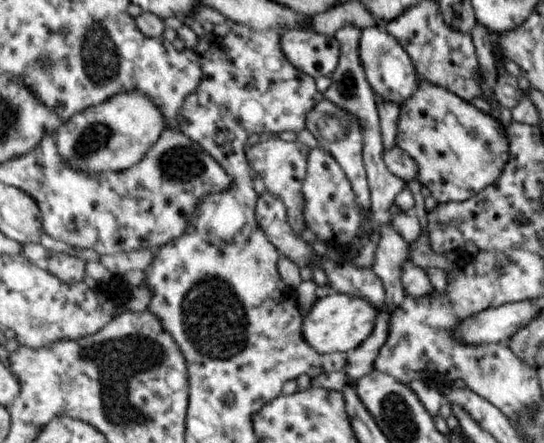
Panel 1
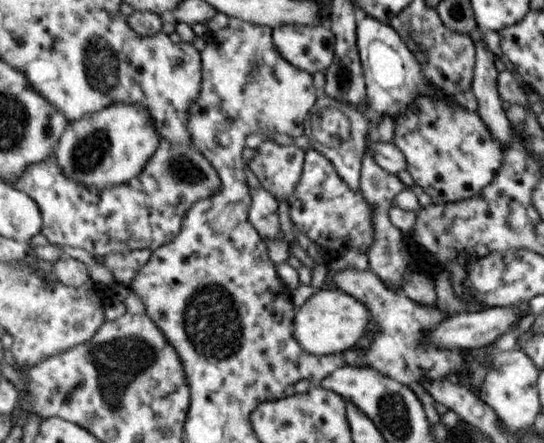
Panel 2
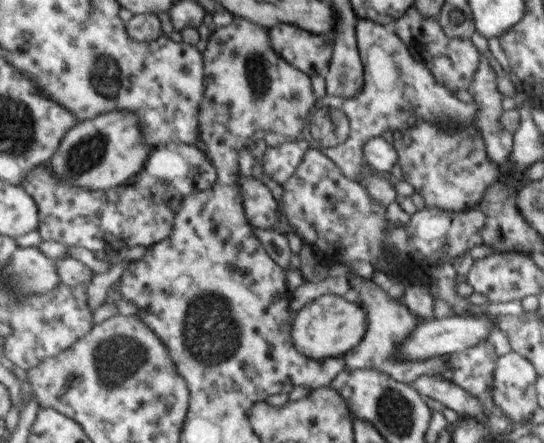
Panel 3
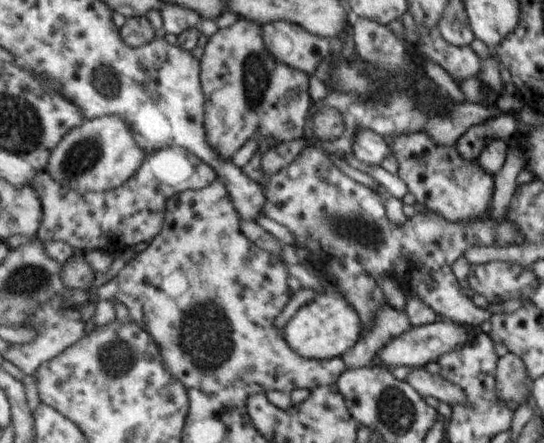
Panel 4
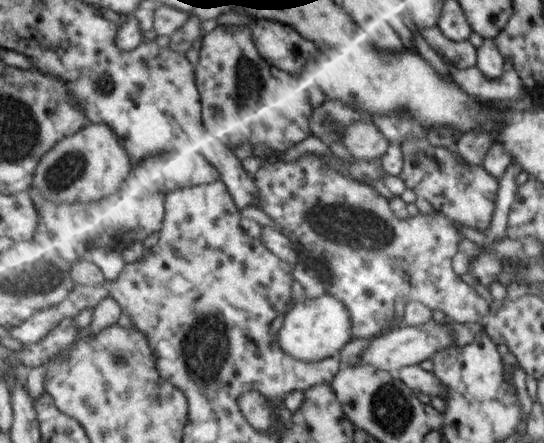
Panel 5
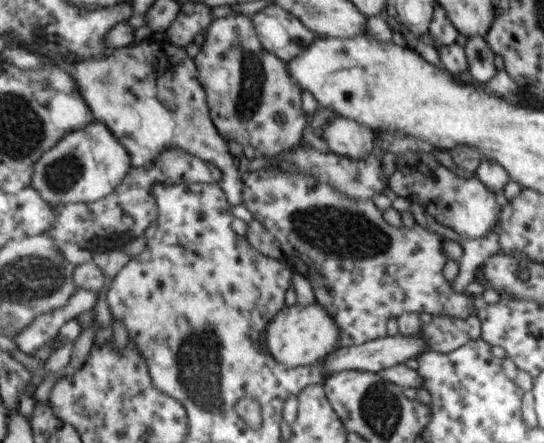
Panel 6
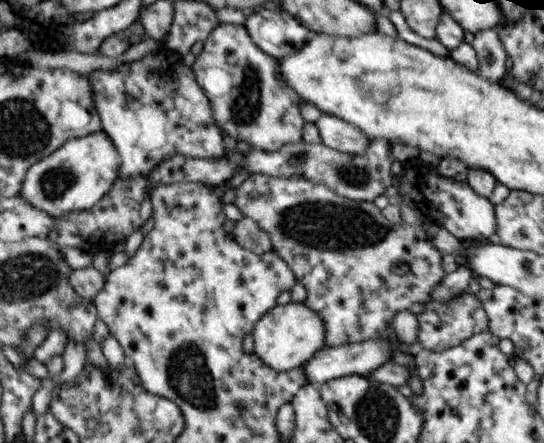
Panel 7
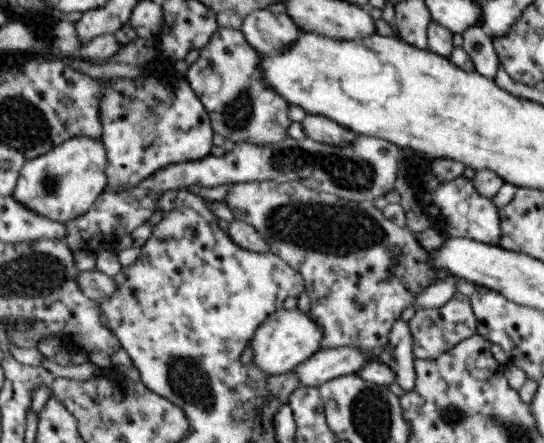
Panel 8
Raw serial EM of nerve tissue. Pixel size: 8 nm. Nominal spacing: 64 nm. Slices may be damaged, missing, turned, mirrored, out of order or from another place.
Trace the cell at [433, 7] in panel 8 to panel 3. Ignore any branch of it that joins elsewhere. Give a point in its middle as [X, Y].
[498, 3]

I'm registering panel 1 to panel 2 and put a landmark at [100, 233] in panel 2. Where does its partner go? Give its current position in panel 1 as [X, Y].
[97, 230]

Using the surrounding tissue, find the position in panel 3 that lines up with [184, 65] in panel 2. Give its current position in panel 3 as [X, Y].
[188, 65]

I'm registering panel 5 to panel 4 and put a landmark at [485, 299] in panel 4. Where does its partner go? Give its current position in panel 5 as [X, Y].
[489, 293]

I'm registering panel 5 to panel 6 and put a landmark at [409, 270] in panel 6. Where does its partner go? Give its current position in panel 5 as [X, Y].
[414, 262]

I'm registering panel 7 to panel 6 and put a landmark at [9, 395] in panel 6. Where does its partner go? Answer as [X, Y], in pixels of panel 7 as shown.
[8, 401]

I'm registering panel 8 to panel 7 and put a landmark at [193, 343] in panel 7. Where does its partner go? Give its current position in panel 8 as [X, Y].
[198, 344]

